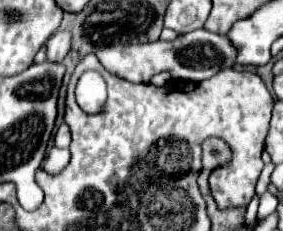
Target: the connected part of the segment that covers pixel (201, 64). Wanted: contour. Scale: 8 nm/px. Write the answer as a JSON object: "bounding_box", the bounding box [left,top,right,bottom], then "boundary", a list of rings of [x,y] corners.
{"bounding_box":[95,29,235,83],"boundary":[[[195,29],[191,33],[179,35],[175,41],[153,41],[143,45],[131,45],[131,43],[105,45],[97,47],[95,55],[107,71],[135,83],[147,83],[155,73],[161,71],[169,71],[173,79],[203,81],[207,77],[213,77],[217,71],[225,67],[235,67],[235,49],[231,49],[227,37],[211,33],[207,29]]]}

